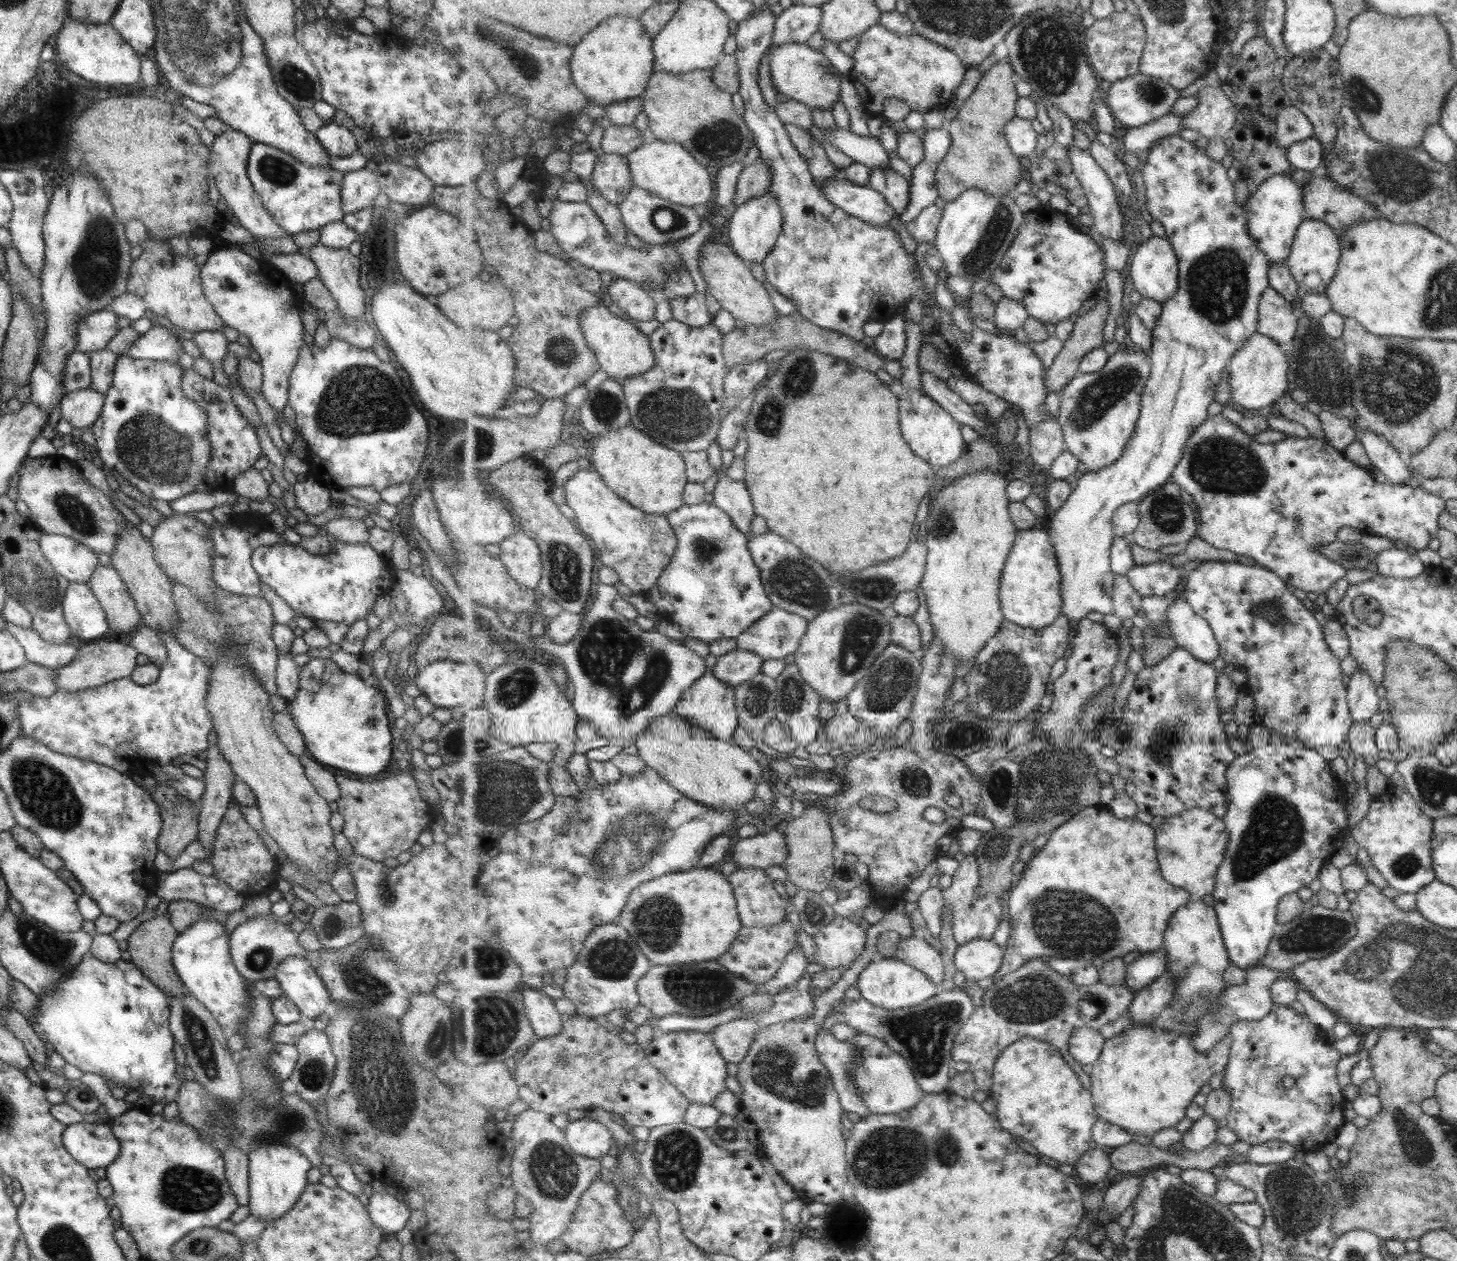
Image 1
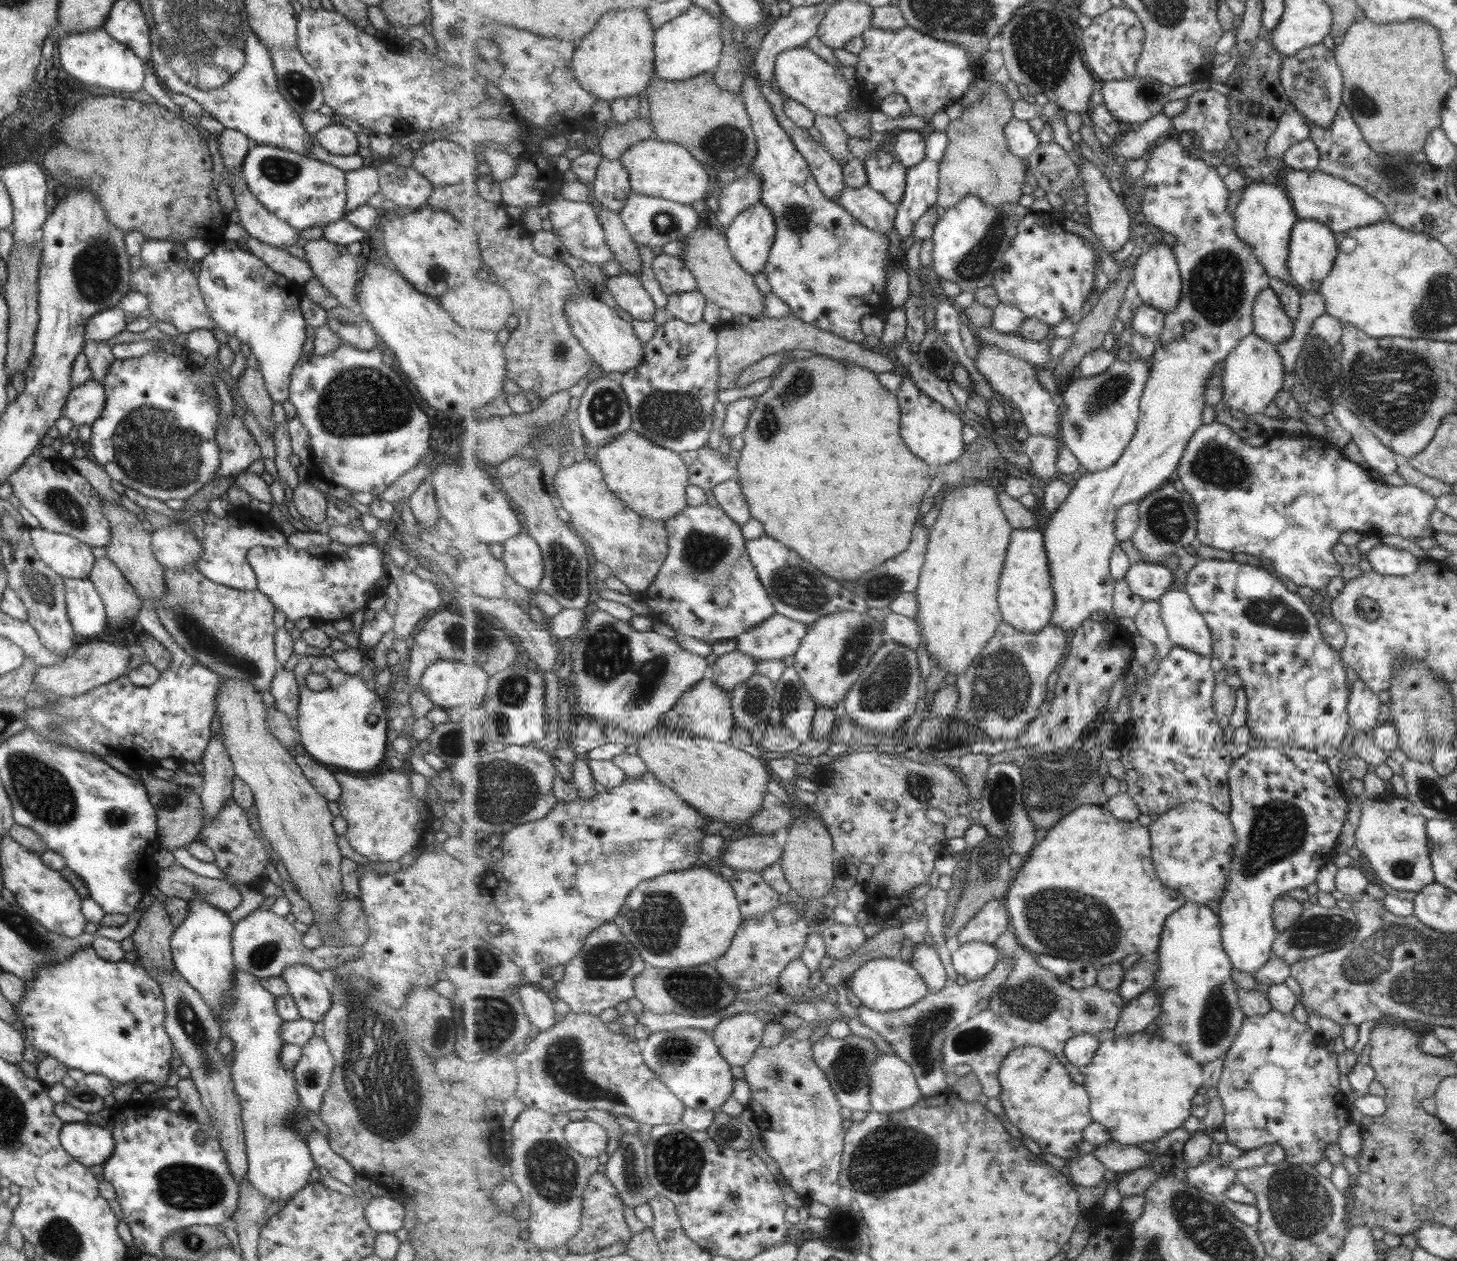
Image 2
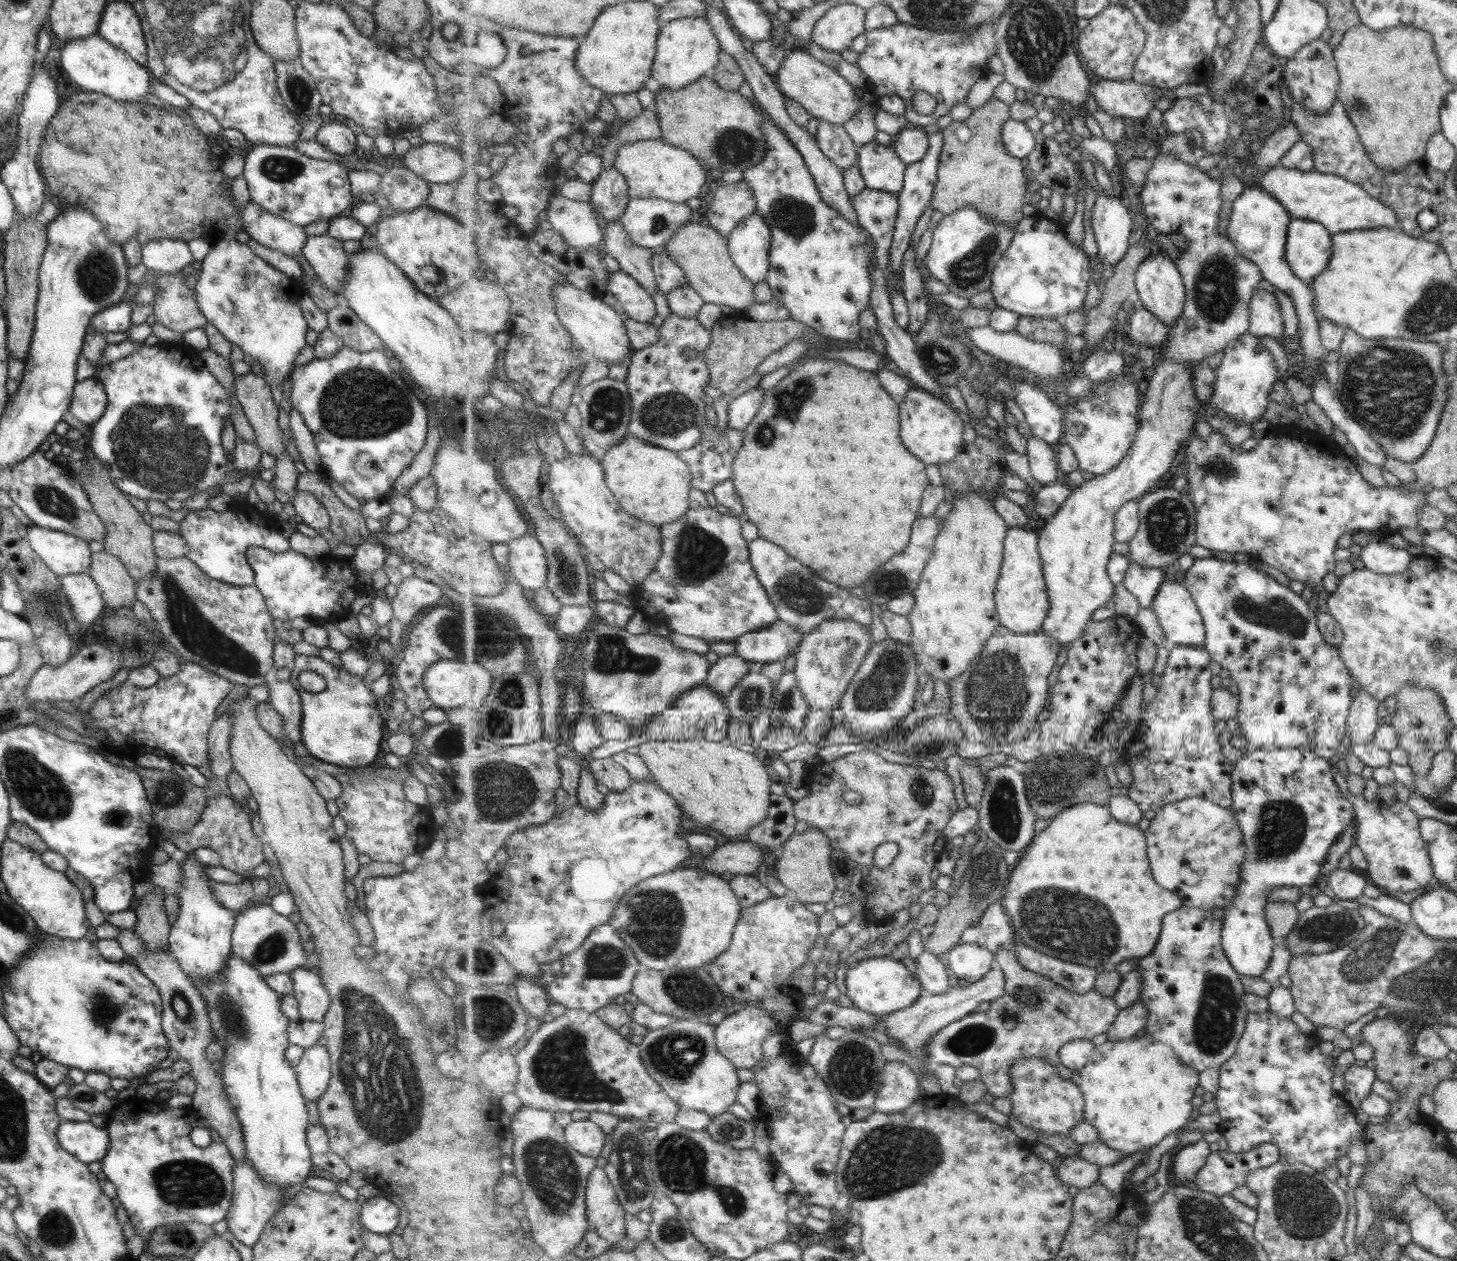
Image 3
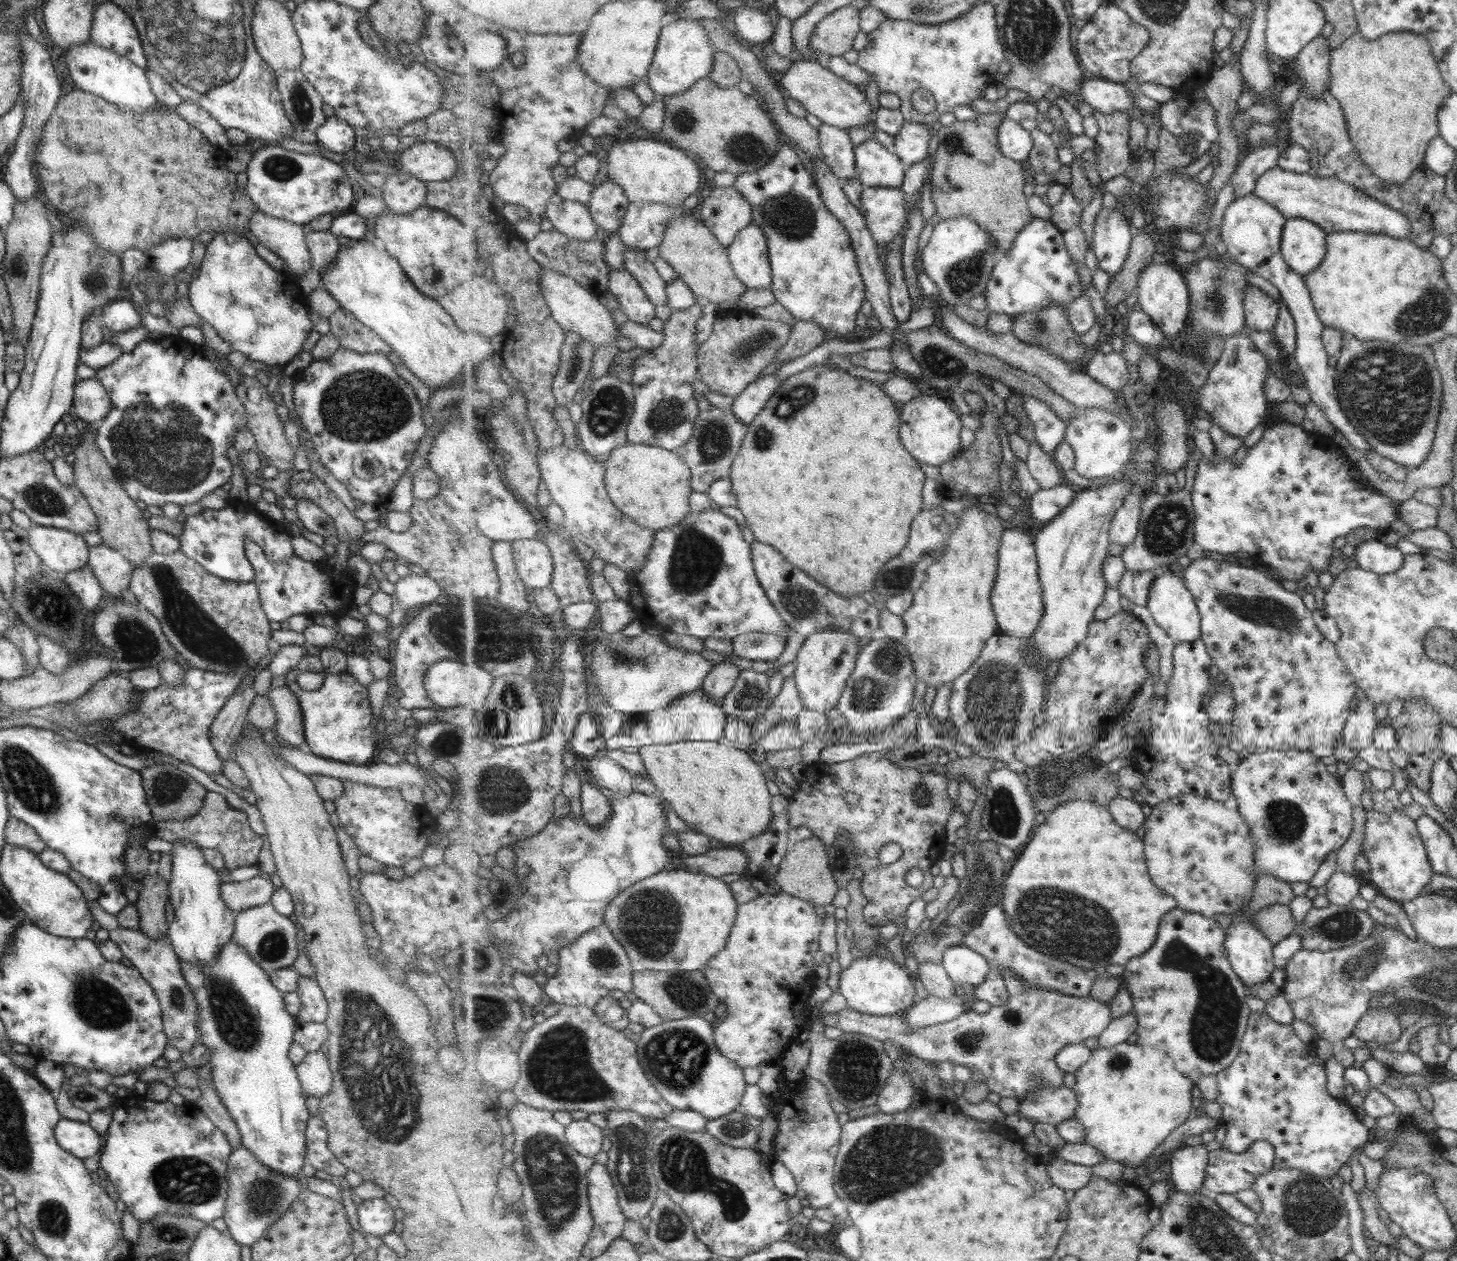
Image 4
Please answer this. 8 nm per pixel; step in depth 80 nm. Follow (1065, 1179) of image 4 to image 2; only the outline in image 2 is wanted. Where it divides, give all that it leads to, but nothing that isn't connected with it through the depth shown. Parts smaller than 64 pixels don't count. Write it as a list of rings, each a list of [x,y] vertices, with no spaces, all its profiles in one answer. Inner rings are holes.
[[[1079,1155],[1066,1162],[1065,1171],[1073,1184],[1094,1188],[1105,1181],[1107,1168],[1097,1155]]]

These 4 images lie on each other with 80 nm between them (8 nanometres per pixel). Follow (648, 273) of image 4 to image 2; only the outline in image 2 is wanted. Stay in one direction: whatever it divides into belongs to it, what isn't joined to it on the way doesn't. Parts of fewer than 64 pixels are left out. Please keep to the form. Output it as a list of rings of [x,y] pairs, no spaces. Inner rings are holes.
[[[597,205],[600,221],[606,231],[606,239],[618,262],[622,262],[624,270],[638,277],[643,270],[641,254],[637,243],[632,239],[626,224],[619,212],[613,212],[603,205]]]

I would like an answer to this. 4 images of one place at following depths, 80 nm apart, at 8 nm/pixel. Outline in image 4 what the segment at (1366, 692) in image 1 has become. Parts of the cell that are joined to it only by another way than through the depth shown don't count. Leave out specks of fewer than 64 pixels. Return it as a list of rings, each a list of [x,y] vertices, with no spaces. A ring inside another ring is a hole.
[[[1366,698],[1357,702],[1347,715],[1340,737],[1351,750],[1357,751],[1372,744],[1372,734],[1378,722],[1373,708],[1372,702]]]

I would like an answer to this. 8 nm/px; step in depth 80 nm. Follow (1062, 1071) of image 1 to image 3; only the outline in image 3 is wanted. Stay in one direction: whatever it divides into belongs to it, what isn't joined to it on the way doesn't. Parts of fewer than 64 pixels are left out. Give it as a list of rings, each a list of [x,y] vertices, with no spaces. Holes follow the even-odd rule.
[[[1023,1057],[1016,1060],[1010,1071],[1013,1094],[1011,1114],[1017,1121],[1047,1134],[1060,1134],[1070,1137],[1071,1129],[1086,1120],[1086,1097],[1077,1081],[1063,1079],[1059,1068],[1047,1058]]]

